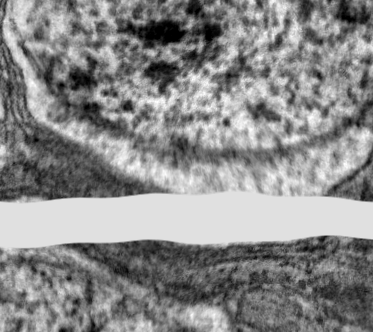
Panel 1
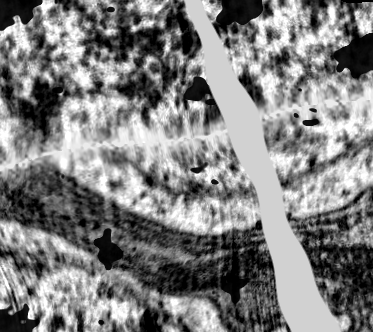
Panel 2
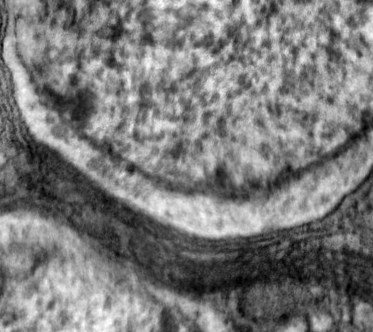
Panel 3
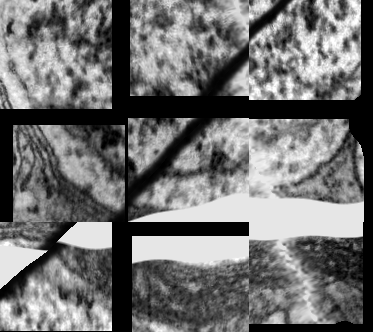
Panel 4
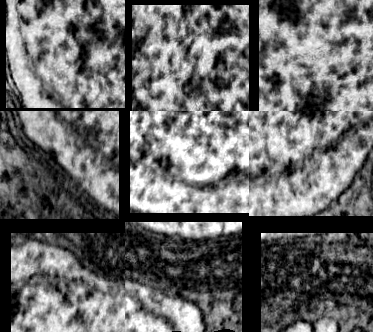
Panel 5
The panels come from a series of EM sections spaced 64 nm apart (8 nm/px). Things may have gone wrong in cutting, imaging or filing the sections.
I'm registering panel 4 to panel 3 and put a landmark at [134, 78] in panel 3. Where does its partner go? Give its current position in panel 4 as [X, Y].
[146, 64]

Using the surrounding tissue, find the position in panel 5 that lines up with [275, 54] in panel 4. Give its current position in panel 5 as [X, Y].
[312, 102]

